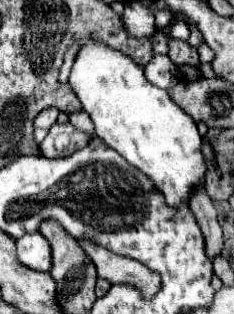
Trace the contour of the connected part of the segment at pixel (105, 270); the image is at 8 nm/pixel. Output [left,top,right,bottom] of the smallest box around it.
[79,240,157,294]

